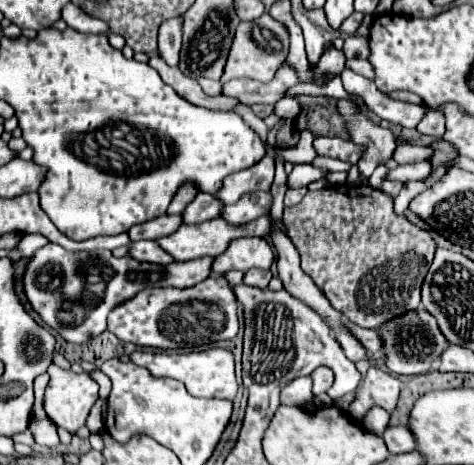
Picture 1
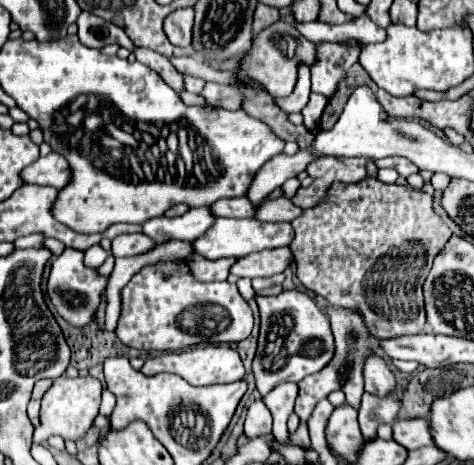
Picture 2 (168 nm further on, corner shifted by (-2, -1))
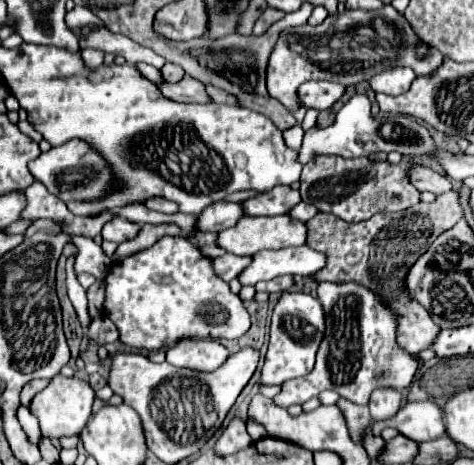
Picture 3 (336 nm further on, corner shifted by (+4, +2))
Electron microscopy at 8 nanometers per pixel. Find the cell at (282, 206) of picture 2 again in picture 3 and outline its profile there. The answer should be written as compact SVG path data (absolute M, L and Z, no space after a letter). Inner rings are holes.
M300 202L298 206L294 206L294 208L288 212L288 216L296 218L296 220L302 220L302 222L308 222L308 220L314 218L318 212L320 212L320 210L318 210L316 206L310 206L310 204L306 204L306 202Z

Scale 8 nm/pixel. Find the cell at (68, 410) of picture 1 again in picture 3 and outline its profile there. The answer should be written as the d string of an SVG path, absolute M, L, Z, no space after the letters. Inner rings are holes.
M58 374L50 380L50 384L44 390L40 390L32 398L29 409L38 418L42 436L46 436L50 440L58 440L62 436L80 434L80 430L84 428L84 424L88 422L88 418L92 414L92 402L94 402L94 390L90 388L88 382L84 382L80 378L64 378Z

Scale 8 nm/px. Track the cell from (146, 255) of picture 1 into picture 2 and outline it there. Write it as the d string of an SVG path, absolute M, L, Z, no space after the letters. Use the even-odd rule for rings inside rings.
M136 233L136 235L120 235L112 241L112 253L116 257L134 257L134 255L142 255L148 253L156 247L156 241L152 241L150 237L146 237L144 233Z

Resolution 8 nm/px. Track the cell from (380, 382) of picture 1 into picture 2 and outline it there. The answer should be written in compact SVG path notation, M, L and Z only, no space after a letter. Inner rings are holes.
M364 393L358 409L358 421L364 439L366 441L376 439L376 427L380 423L392 423L396 419L398 409L400 409L400 401L396 393L390 393L388 397L376 397L372 393Z

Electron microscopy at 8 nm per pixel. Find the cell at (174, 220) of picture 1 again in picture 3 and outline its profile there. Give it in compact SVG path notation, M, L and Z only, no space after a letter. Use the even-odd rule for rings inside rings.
M216 202L200 212L198 216L198 230L202 232L222 232L244 218L244 206L232 202Z

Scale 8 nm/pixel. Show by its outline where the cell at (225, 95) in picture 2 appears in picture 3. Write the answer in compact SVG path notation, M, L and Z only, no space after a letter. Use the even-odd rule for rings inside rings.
M184 76L180 82L174 82L174 84L160 82L156 86L166 98L174 102L208 102L210 100L204 90L204 84L190 76Z

